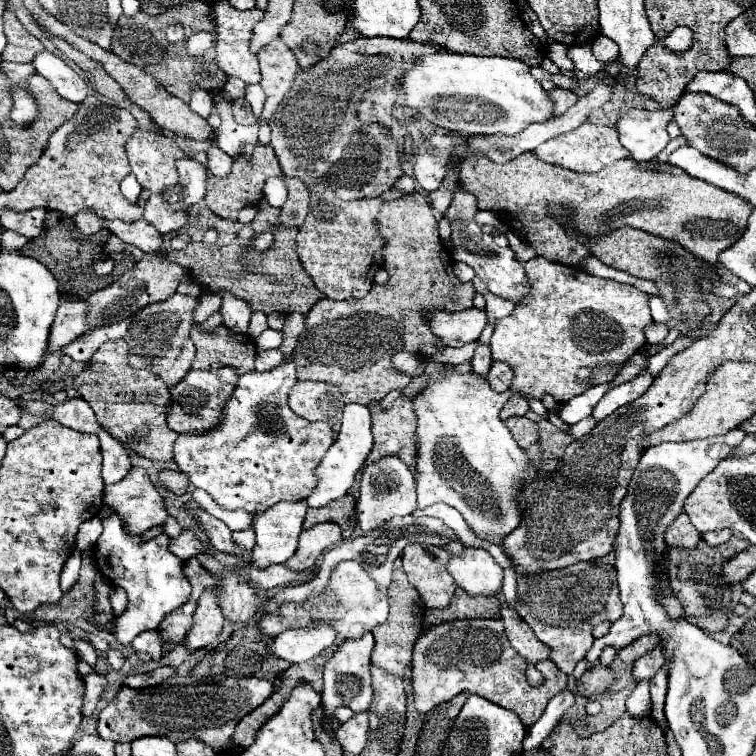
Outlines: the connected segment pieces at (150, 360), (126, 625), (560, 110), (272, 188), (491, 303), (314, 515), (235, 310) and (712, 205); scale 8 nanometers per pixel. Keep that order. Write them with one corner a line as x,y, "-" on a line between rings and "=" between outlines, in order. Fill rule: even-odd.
174,294
168,302
158,302
152,306
146,306
144,310
136,312
130,328
124,336
128,344
128,364
134,368
144,368
148,366
152,372
156,372
168,388
172,388
176,382
184,378
184,374
190,370
192,358
194,358
194,342
190,333
194,321
194,310
196,310
198,298
184,296
184,294
=
112,512
110,518
102,520
104,532
100,534
96,542
96,564
98,570
118,588
122,588
128,594
128,608
122,616
116,618
116,626
112,636
120,640
122,644
132,642
138,634
146,630
156,630
166,614
170,614
174,608
182,606
184,600
188,600
190,586
188,580
182,574
184,562
170,554
168,542
170,536
160,534
148,542
142,542
138,536
130,536
124,532
120,518
=
554,88
550,92
550,98
554,102
554,116
562,116
570,106
576,104
576,94
570,90
562,90
562,88
=
268,178
264,184
264,198
270,206
280,208
286,202
286,186
282,178
=
480,290
480,292
486,298
486,314
488,314
488,320
490,322
498,322
498,318
504,318
504,316
508,316
514,310
514,302
504,300
504,298
488,292
488,290
486,292
=
346,494
338,500
328,502
324,508
308,508
304,530
310,530
318,522
334,522
342,528
342,538
350,538
356,528
356,500
352,494
=
202,286
202,292
218,294
222,298
220,314
224,318
224,326
226,328
230,328
236,334
246,334
248,332
248,322
250,322
252,310
246,306
246,302
242,298
236,298
230,292
212,292
212,290
208,290
204,286
=
524,152
518,158
510,160
508,164
494,164
488,158
474,156
474,158
468,158
468,162
462,166
460,178
462,178
462,186
476,194
480,210
496,212
500,222
506,224
508,230
524,228
526,240
540,254
544,254
544,258
558,260
570,266
578,266
578,262
584,256
588,256
588,248
584,244
578,244
570,236
570,232
564,226
560,226
554,218
548,218
546,210
548,206
554,206
554,204
570,206
574,214
574,226
586,236
602,234
604,230
612,230
612,226
632,226
648,234
674,240
682,248
690,250
692,254
696,254
698,258
710,264
716,264
718,254
740,240
740,234
744,234
748,216
752,212
752,206
744,202
742,198
736,198
734,194
728,194
726,190
720,190
718,186
712,186
708,182
688,178
688,174
684,174
682,170
668,168
656,160
632,162
632,158
624,158
620,162
614,162
612,166
606,166
604,170
596,174
572,174
570,170
562,170
560,166
548,166
546,162
538,162
538,158
532,152

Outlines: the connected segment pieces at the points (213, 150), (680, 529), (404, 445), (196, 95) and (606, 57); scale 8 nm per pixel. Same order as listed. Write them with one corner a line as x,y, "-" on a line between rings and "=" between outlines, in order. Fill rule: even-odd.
210,146
206,154
208,154
208,172
210,174
216,174
216,176
228,174
228,170
232,168
232,158
228,154
224,154
218,146
=
682,512
682,514
672,522
672,526
666,528
664,538
666,538
666,544
668,544
668,546
692,548
692,546
696,546
696,542
700,540
700,532
692,526
690,518
=
398,398
388,408
370,402
374,446
366,462
378,462
384,456
398,456
416,474
416,416
410,398
=
192,86
192,92
190,92
190,108
192,108
192,112
200,114
202,118
208,118
212,106
214,106
214,102
210,100
208,92
202,90
200,86
=
598,36
594,38
594,56
596,60
600,60
602,64
608,64
608,62
614,62
618,58
618,46
606,38
606,36

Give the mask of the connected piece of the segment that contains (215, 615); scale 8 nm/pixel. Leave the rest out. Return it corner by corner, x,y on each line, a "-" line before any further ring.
204,592
200,596
196,614
194,614
194,624
188,636
184,638
182,646
192,654
204,646
210,646
218,640
220,632
224,626
224,616
220,612
220,606
216,602
216,594

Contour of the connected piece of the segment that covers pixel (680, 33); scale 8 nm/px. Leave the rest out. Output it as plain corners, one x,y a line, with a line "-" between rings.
676,28
672,34
668,34
666,46
670,50
686,50
692,44
692,32
688,28

